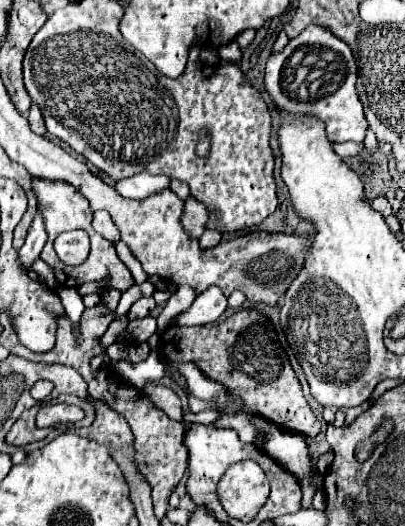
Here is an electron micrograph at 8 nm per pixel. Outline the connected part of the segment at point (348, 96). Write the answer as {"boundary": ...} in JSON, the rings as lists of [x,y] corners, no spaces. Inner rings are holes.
{"boundary":[[[309,26],[297,38],[291,38],[281,52],[269,56],[265,70],[265,88],[271,94],[275,106],[293,116],[303,114],[319,116],[327,124],[327,136],[331,142],[365,140],[369,124],[363,114],[363,104],[359,102],[359,96],[355,92],[355,80],[357,80],[357,66],[349,46],[335,34],[319,26]],[[331,44],[337,44],[335,60],[329,60]],[[301,70],[309,70],[303,82],[301,82]]]}

